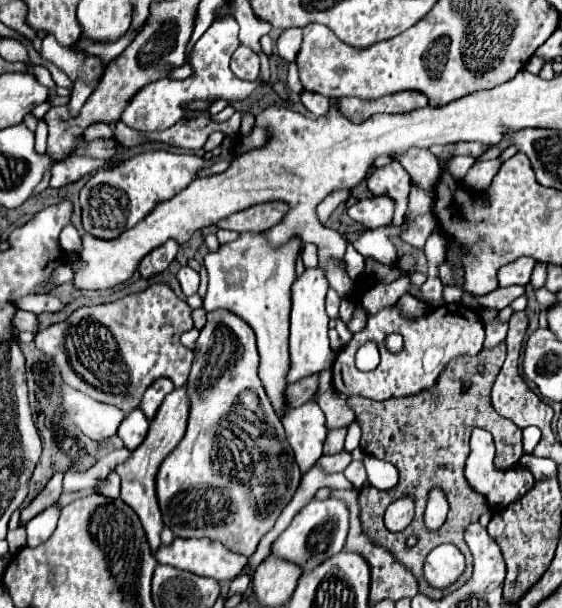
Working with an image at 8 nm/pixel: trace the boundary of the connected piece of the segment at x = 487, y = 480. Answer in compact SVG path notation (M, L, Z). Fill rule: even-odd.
M475 429L471 435L471 451L469 451L469 457L465 461L465 479L473 491L483 495L487 499L487 503L495 511L499 511L499 509L515 503L517 499L521 499L533 487L535 479L533 479L531 471L527 467L521 467L521 465L507 469L507 471L499 471L493 465L493 455L495 455L495 445L493 445L491 433L483 431L483 429Z

